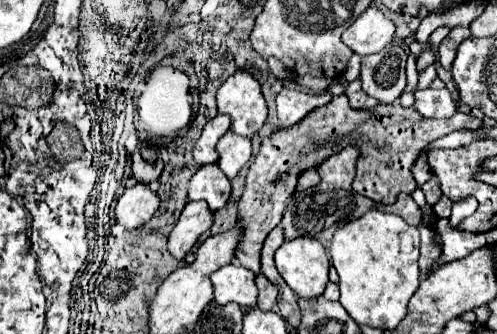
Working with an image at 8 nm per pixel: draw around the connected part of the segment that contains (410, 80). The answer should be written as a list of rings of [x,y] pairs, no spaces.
[[[409,53],[407,62],[406,62],[406,78],[407,78],[407,85],[412,86],[413,88],[416,88],[418,83],[418,72],[417,72],[417,59],[412,54]]]

